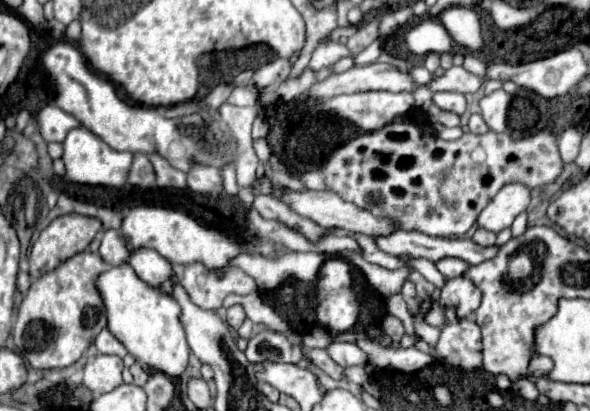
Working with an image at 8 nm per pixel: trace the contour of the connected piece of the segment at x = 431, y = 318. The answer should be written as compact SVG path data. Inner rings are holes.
M434 302L432 304L432 310L424 316L426 318L426 322L428 324L432 324L432 326L442 326L444 322L452 322L454 320L454 310L442 310L440 308L440 304L438 302Z

